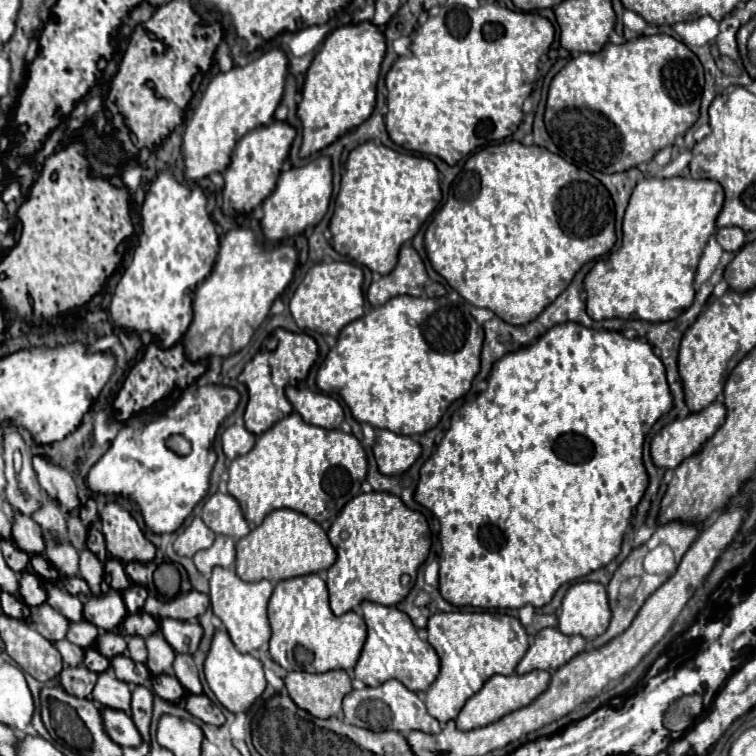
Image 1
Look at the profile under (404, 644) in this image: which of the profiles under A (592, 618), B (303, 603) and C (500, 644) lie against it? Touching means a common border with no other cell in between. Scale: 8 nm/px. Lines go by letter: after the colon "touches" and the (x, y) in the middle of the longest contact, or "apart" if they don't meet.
A: apart
B: touches (366, 634)
C: touches (439, 662)

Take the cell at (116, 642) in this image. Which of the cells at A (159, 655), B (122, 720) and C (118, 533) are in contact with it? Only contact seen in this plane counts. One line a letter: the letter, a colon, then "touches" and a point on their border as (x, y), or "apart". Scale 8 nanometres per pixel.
A: apart
B: apart
C: apart

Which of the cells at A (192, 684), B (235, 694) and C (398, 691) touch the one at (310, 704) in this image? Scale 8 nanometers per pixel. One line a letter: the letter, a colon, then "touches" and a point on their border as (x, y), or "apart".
A: apart
B: apart
C: touches (342, 702)

